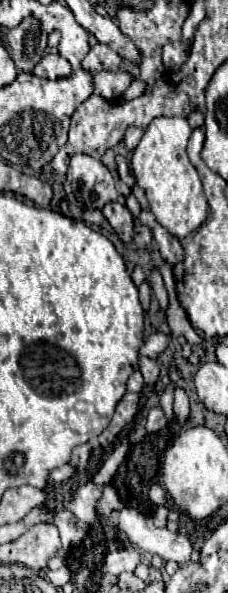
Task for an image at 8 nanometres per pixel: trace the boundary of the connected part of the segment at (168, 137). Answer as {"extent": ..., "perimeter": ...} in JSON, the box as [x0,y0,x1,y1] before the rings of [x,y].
{"extent":[130,118,208,240],"perimeter":[[[156,118],[144,130],[144,136],[130,160],[130,170],[138,186],[146,192],[150,210],[156,220],[178,240],[192,236],[208,218],[208,200],[202,192],[202,182],[186,154],[190,136],[192,128],[186,118]]]}

